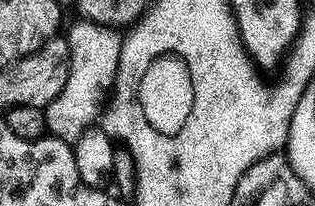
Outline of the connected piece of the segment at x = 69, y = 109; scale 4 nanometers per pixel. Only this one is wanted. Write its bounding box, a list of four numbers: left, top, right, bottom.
[45,21,123,145]

